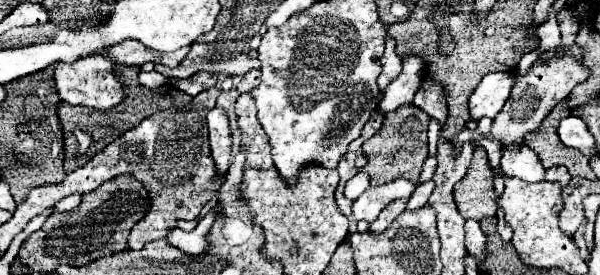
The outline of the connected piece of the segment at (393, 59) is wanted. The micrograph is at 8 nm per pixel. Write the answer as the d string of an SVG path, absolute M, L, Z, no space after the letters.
M387 36L387 40L385 40L385 54L383 54L381 62L383 62L383 72L377 78L377 86L381 92L385 92L389 82L393 78L397 78L401 74L401 68L403 68L401 58L395 54L395 40L391 36Z

